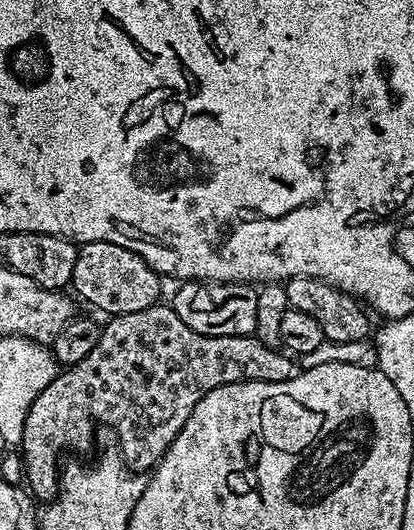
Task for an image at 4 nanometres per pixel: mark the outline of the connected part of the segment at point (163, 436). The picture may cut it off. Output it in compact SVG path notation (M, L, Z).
M158 305L139 309L139 313L114 315L101 328L95 349L73 367L66 367L35 397L31 409L27 409L23 421L23 433L19 444L23 456L23 479L28 490L38 500L49 501L57 494L59 486L60 451L85 451L93 443L93 419L117 430L116 446L125 466L134 473L149 473L165 456L171 441L187 425L187 417L211 393L211 389L231 385L263 381L278 383L291 381L299 373L296 362L284 350L263 345L256 334L252 335L204 335L187 329L173 312L172 306Z

